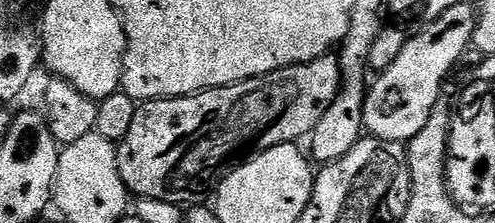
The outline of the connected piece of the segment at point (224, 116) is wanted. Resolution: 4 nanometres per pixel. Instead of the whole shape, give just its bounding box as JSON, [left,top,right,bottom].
[118,53,340,205]

